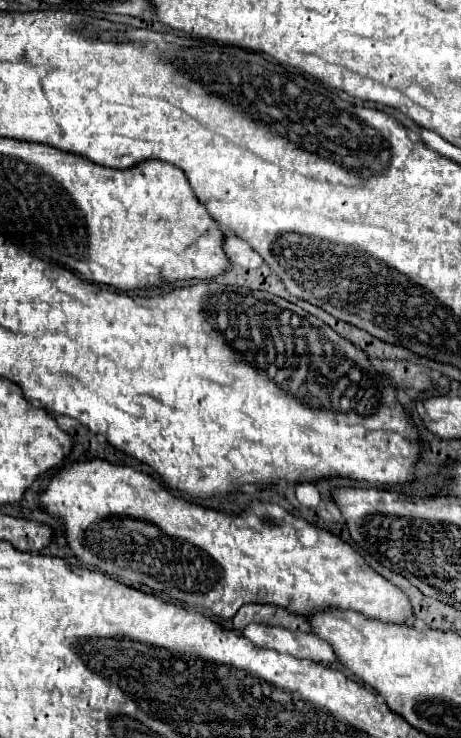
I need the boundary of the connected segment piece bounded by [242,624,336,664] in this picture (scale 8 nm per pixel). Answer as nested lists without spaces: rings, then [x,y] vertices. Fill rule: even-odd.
[[[248,624],[242,634],[260,648],[270,648],[294,658],[308,658],[320,664],[330,664],[336,660],[332,646],[314,634],[292,632],[280,626],[266,624]]]

